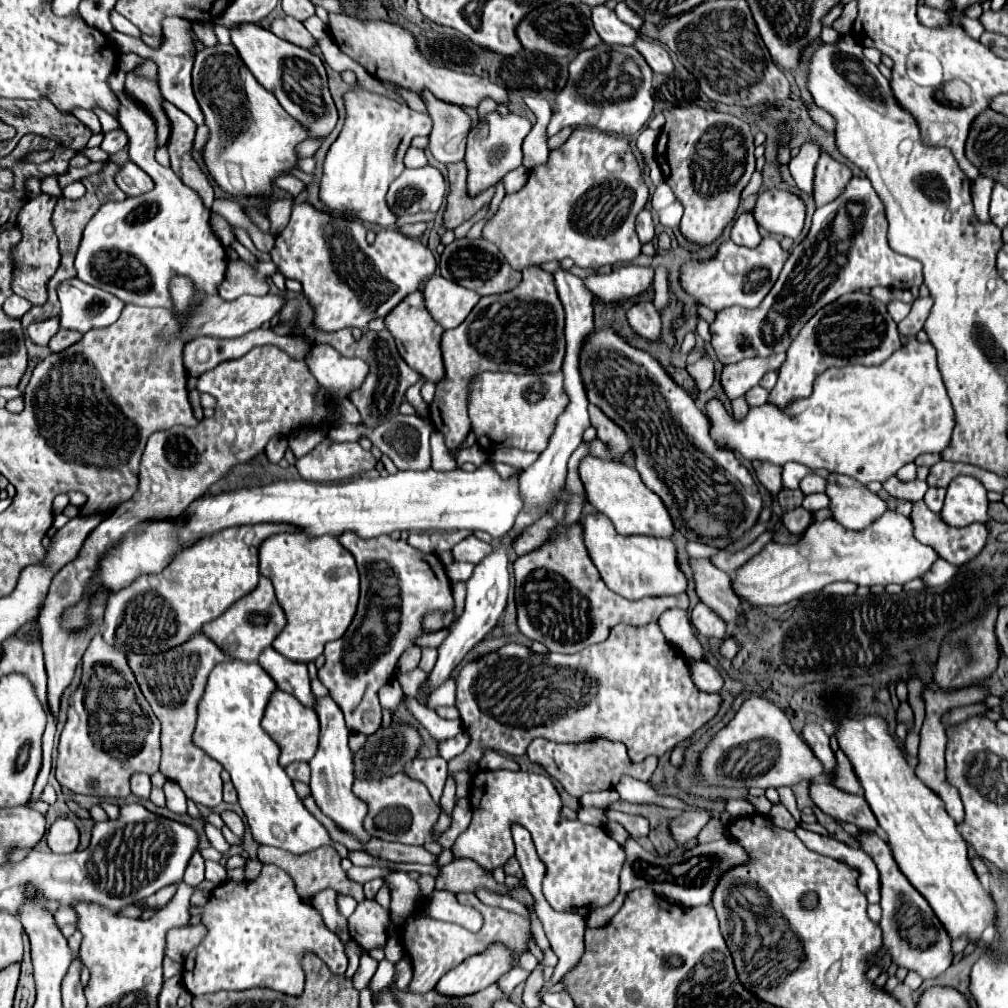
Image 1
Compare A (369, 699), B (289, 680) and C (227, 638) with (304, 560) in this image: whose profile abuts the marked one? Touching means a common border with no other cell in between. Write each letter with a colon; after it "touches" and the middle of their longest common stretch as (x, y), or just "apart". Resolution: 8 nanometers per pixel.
A: touches (358, 597)
B: touches (286, 657)
C: touches (278, 604)

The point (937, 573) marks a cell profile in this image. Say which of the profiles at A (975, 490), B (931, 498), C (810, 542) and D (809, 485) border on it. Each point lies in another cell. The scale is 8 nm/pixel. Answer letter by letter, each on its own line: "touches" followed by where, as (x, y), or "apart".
A: apart
B: apart
C: touches (929, 568)
D: apart

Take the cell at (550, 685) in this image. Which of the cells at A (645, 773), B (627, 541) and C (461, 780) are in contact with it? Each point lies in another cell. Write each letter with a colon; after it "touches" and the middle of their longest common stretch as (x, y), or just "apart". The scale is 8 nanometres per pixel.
A: touches (593, 740)
B: apart
C: touches (459, 770)

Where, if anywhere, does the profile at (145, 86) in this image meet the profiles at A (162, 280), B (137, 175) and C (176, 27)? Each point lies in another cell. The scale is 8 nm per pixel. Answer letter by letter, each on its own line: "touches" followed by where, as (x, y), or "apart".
A: touches (148, 112)
B: apart
C: touches (160, 90)

